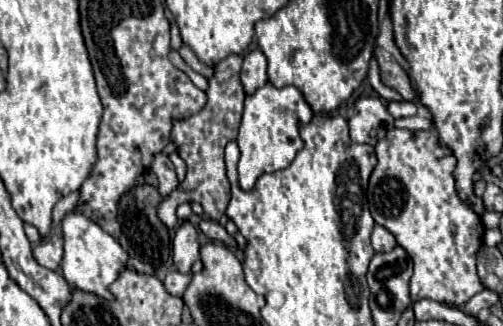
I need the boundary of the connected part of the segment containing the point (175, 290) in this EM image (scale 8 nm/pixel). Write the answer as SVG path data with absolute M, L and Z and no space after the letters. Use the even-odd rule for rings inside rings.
M169 272L167 278L163 280L165 284L165 290L171 294L171 296L183 296L185 288L189 286L191 282L191 274L181 274L181 272Z

